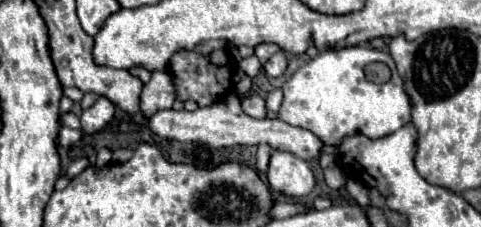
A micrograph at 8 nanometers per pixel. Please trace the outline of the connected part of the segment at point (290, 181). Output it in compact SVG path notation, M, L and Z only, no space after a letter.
M275 150L269 160L267 170L269 186L275 192L283 192L287 196L307 196L313 186L315 178L309 164L295 154Z

